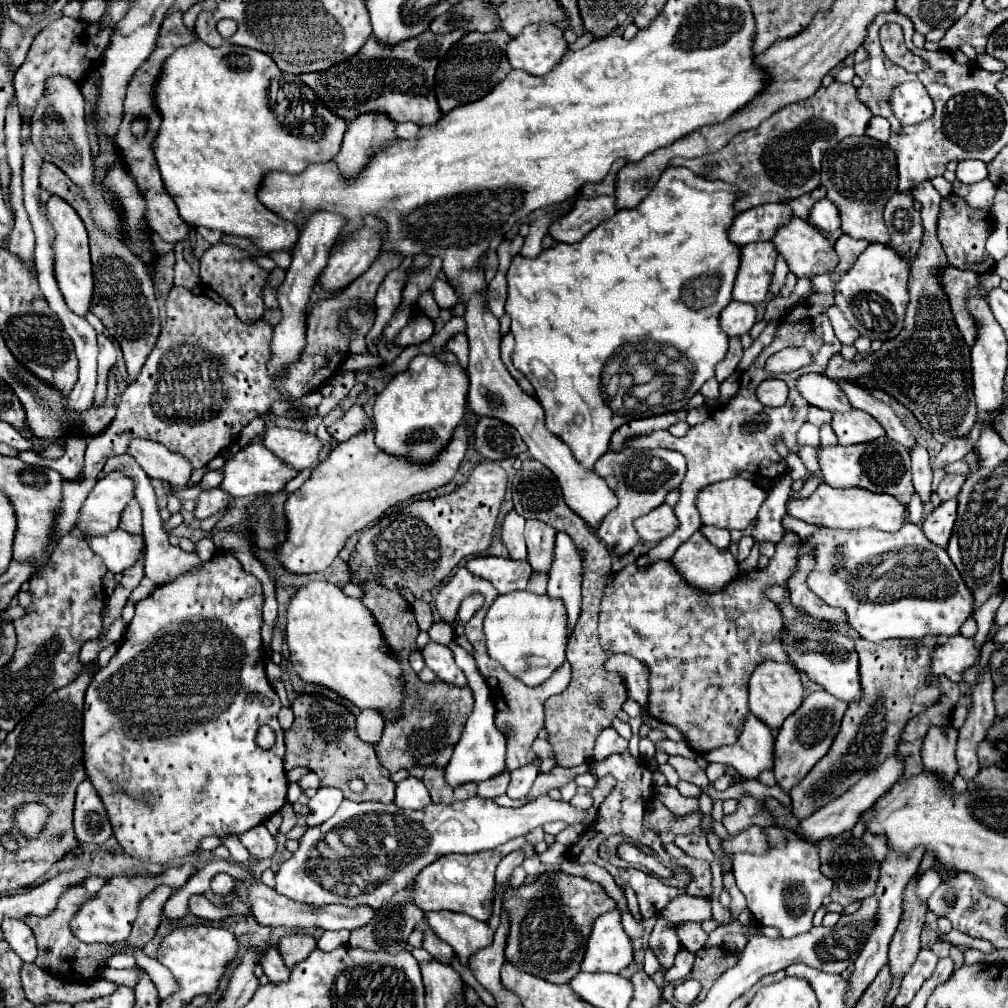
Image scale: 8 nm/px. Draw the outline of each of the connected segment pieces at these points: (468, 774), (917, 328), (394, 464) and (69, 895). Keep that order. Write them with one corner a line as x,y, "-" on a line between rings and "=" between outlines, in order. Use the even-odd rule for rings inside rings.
456,642
450,644
450,650
454,652
454,658
456,658
456,664
462,668
462,672
466,674
468,678
468,684
472,688
472,694
474,694
474,712
470,714
468,722
466,722
466,730
460,738
460,742
454,746
454,752
452,752
452,758
450,762
446,764
444,768
444,780
448,786
462,786
462,784
468,784
468,782
482,782
482,780
488,780
492,778
494,774
500,774
506,764
504,764
504,756
506,756
506,738
502,738
502,734
498,734
498,728
494,726
494,704
490,700
490,688
486,686
478,666
476,666
476,660
464,650
460,648
=
930,180
918,184
912,194
922,204
924,236
910,270
910,304
904,328
894,340
884,342
878,352
872,352
856,362
846,362
840,354
836,354
828,364
826,376
832,380
854,382
866,390
882,390
890,394
916,416
926,432
946,444
952,438
968,434
974,426
976,406
970,382
970,348
954,322
948,296
940,284
940,276
948,266
946,254
936,236
942,198
=
462,420
450,438
450,444
438,454
438,458
424,466
410,462
410,458
382,452
374,444
374,428
340,442
330,456
312,470
312,476
286,500
286,540
274,550
274,558
290,574
326,570
348,538
382,518
390,506
448,484
464,460
468,438
468,420
=
76,886
66,890
66,894
62,894
58,902
58,910
54,910
50,918
24,918
24,922
32,928
38,942
38,958
36,958
38,968
42,968
48,974
56,974
64,980
70,980
74,974
75,981
78,981
78,978
84,981
92,980
94,975
100,976
106,970
106,960
118,954
118,950
114,950
110,944
84,944
70,930
70,920
76,916
80,906
94,896
96,894
88,894
84,886

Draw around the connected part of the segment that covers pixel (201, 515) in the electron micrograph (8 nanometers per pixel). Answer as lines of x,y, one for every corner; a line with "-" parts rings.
212,488
206,492
200,492
196,498
196,508
194,508
194,518
204,520
212,516
214,512
220,512
228,506
230,496
222,488

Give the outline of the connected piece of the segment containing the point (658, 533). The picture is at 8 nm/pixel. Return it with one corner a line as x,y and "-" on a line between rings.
662,504
654,508
650,514
646,514
644,518
638,518
634,526
642,536
642,540
660,542
662,538
670,536
678,528
678,518
668,504

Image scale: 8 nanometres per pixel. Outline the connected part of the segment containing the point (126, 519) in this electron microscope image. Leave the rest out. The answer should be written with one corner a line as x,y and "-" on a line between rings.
132,500
130,506
126,506
120,520
120,528
128,534
142,534
142,510
138,510
136,500

